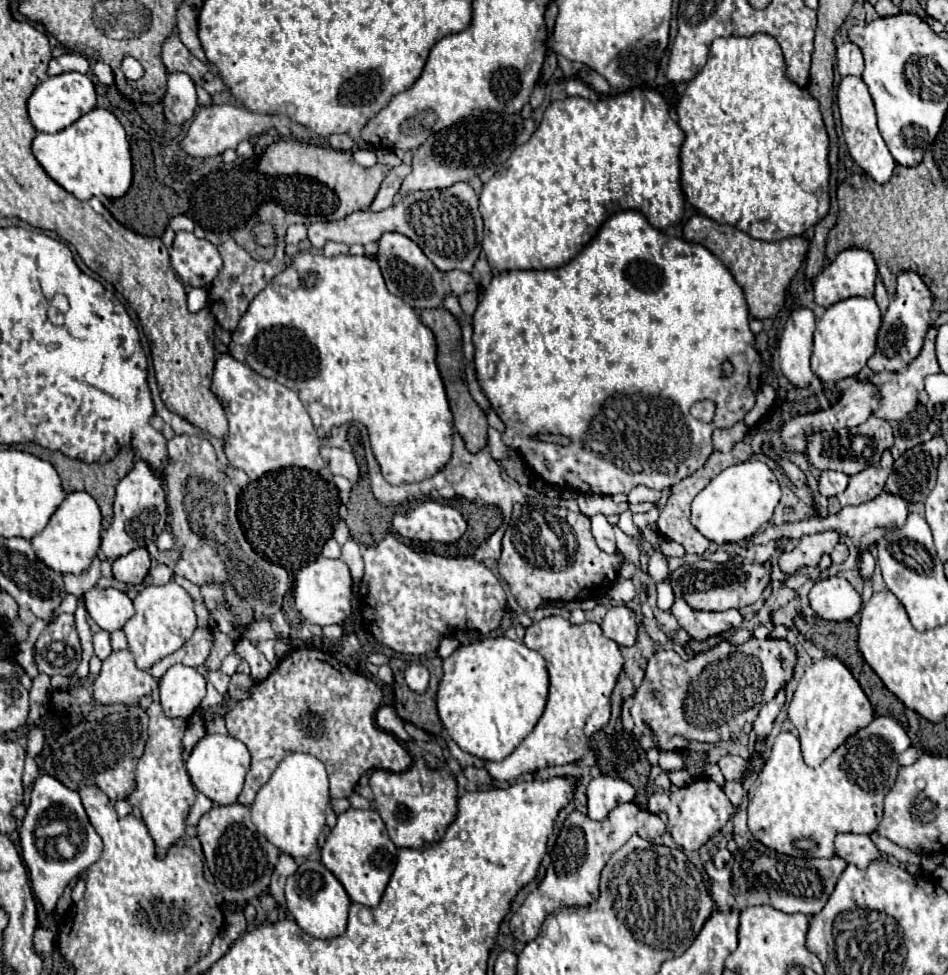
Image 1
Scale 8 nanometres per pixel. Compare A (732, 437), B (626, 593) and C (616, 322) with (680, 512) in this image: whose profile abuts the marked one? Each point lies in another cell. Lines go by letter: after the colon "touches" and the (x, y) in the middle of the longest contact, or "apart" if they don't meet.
A: touches (729, 450)
B: apart
C: touches (694, 471)

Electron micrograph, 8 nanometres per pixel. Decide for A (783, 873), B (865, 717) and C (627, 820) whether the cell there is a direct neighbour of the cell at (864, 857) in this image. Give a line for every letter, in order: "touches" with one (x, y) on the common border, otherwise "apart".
A: touches (842, 858)
B: apart
C: apart

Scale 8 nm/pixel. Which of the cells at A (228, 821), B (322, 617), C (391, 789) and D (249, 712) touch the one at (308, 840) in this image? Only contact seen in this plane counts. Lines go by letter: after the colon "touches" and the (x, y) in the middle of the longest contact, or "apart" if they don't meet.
A: touches (262, 833)
B: apart
C: apart
D: touches (283, 758)

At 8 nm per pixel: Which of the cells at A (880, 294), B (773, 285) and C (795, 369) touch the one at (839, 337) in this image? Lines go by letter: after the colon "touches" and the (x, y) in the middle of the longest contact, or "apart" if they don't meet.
A: touches (877, 305)
B: apart
C: touches (811, 350)

